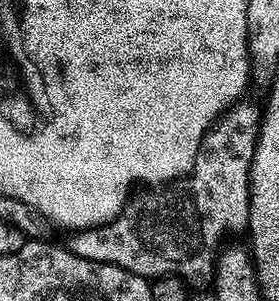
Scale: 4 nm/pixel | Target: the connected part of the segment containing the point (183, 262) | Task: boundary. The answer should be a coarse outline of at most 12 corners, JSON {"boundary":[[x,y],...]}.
{"boundary":[[261,110],[211,123],[191,173],[70,250],[148,280],[215,277],[248,233]]}

